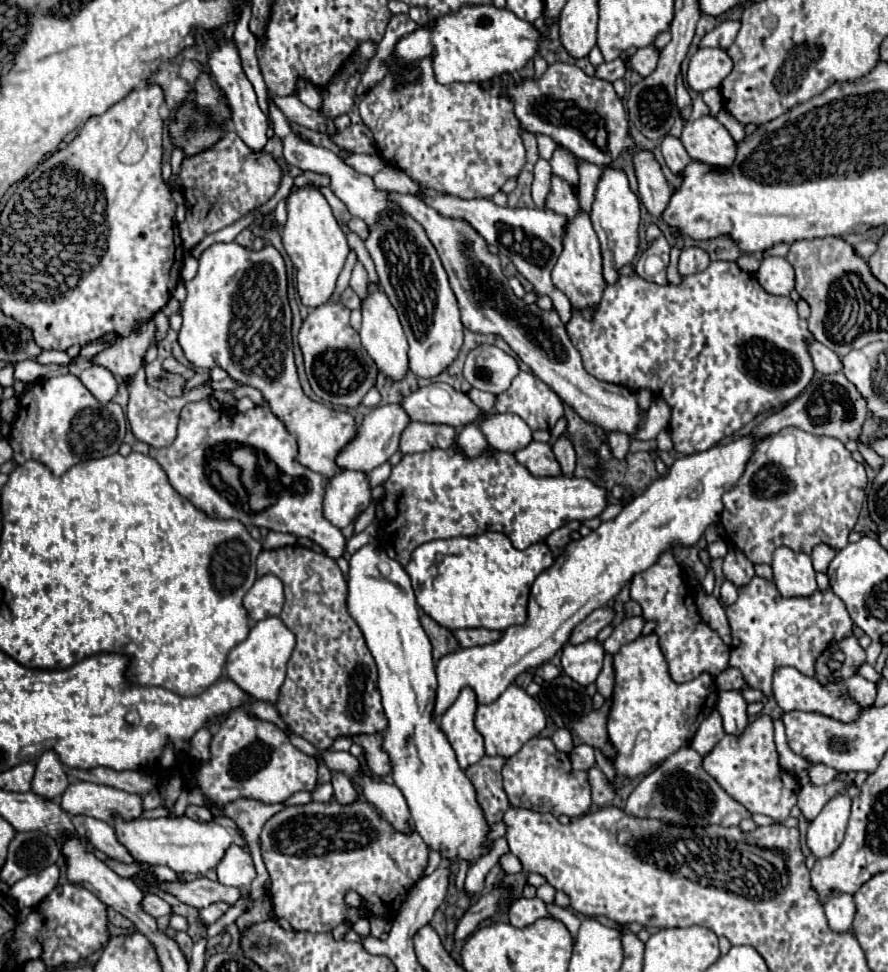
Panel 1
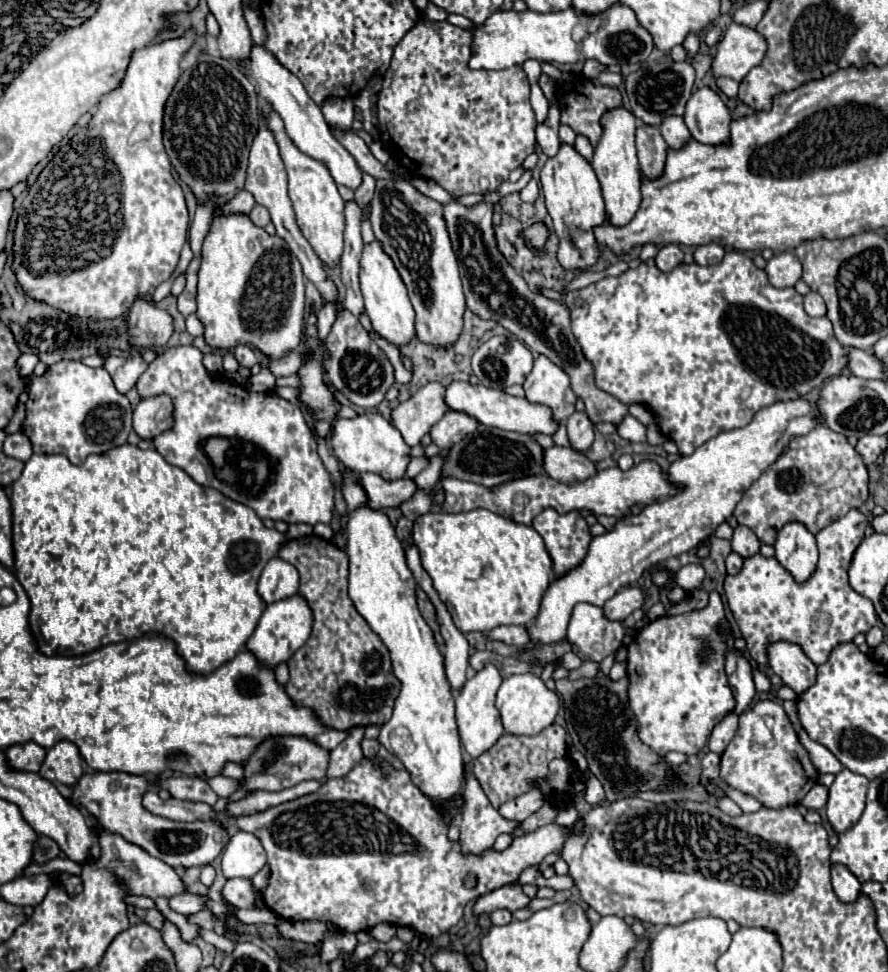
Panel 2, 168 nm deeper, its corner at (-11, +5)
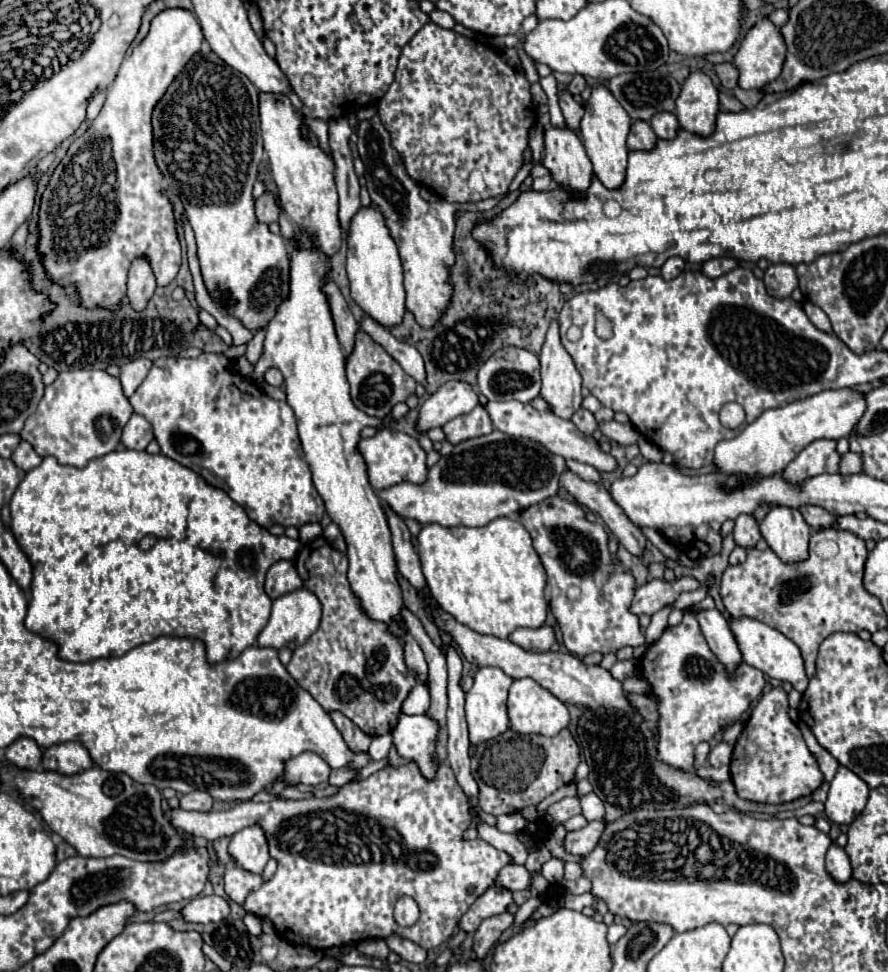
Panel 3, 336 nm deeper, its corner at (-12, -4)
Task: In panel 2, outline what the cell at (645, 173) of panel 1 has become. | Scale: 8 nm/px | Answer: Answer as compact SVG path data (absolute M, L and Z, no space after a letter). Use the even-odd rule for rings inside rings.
M644 124L638 126L636 148L638 148L638 160L640 160L640 170L644 178L648 180L660 178L664 172L666 154L668 154L668 144L664 142L660 130Z

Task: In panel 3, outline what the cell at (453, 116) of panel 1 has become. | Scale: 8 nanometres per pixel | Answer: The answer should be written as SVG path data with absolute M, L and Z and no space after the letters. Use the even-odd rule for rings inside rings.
M433 21L423 25L401 49L395 81L379 101L379 115L391 133L393 147L403 157L407 173L449 203L473 203L505 195L523 165L523 151L529 147L529 129L537 117L529 81L519 69L507 65L497 49L459 35L453 29L443 29ZM473 169L483 171L487 183L483 193L475 193L467 185Z

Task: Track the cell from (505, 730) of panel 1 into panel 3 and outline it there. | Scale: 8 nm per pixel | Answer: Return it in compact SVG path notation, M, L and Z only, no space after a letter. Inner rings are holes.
M525 677L525 679L515 679L511 689L509 689L509 719L511 719L511 729L517 733L539 733L539 735L557 735L563 731L569 723L569 711L565 703L561 703L553 693L543 689L537 681Z

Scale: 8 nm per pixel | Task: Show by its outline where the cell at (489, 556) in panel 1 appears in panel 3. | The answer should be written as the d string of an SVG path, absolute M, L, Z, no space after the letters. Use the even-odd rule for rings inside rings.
M499 517L485 527L441 527L425 525L417 535L417 553L421 559L425 581L435 601L469 629L507 639L519 627L541 627L548 613L545 599L545 569L533 551L531 537L525 527L509 517Z

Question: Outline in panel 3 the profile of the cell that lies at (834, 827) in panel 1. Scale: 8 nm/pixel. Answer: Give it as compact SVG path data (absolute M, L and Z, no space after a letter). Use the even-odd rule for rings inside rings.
M839 765L829 785L831 789L825 801L825 815L837 825L849 825L863 811L869 797L869 787L861 777L843 765Z

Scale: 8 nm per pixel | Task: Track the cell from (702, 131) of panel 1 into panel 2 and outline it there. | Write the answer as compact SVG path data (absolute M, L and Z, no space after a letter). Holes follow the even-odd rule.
M700 88L688 100L684 122L694 140L708 146L726 146L730 144L730 122L732 116L722 102L722 98L710 90Z

